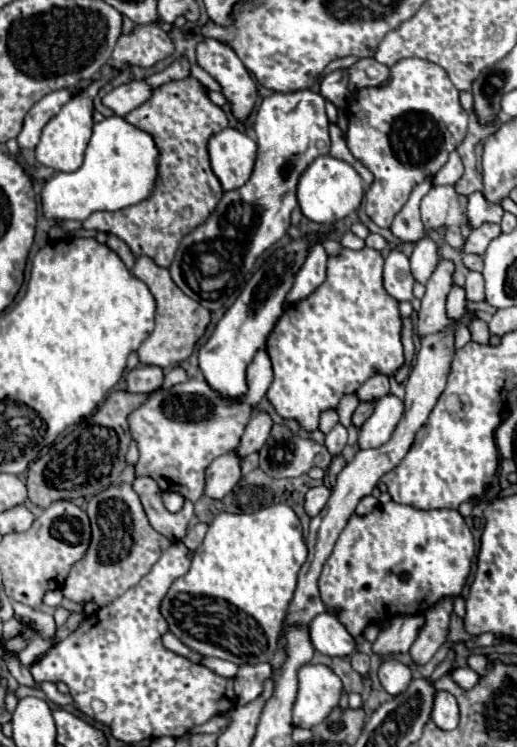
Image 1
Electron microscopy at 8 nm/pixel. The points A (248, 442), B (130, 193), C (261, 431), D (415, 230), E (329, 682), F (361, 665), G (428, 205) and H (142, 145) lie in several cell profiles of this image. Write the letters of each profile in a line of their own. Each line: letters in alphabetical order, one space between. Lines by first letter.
A C
B H
D
E
F
G

